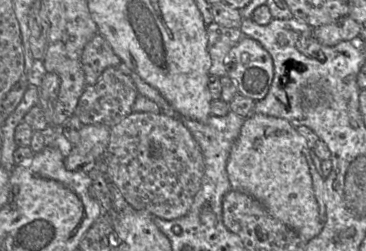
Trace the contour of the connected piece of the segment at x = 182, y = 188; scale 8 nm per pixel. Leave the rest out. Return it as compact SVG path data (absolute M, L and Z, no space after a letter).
M132 112L110 128L107 149L95 172L102 172L110 185L115 186L131 208L164 220L185 216L201 188L205 164L202 151L181 117L170 117L162 112Z

